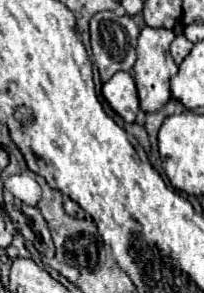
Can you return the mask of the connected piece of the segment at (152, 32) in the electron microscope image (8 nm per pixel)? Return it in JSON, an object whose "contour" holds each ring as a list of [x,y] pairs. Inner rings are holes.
{"contour":[[[144,27],[138,37],[138,45],[136,45],[138,61],[132,67],[132,73],[134,73],[136,87],[138,87],[140,109],[146,113],[162,109],[166,105],[166,101],[170,99],[170,77],[178,73],[178,65],[170,57],[170,43],[174,41],[174,37],[176,37],[174,31],[152,29],[152,27]]]}

